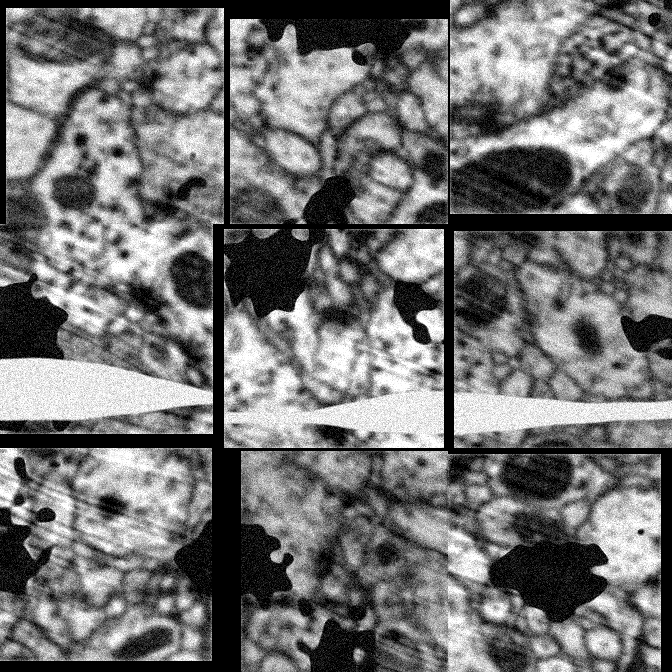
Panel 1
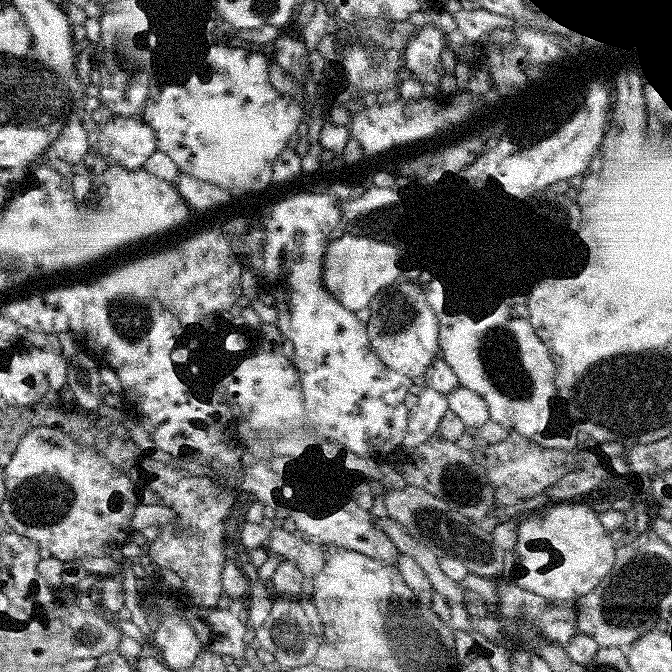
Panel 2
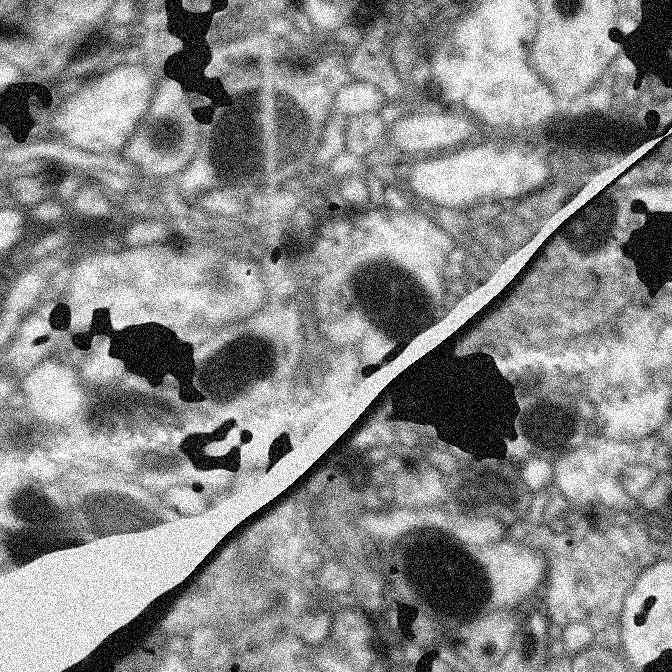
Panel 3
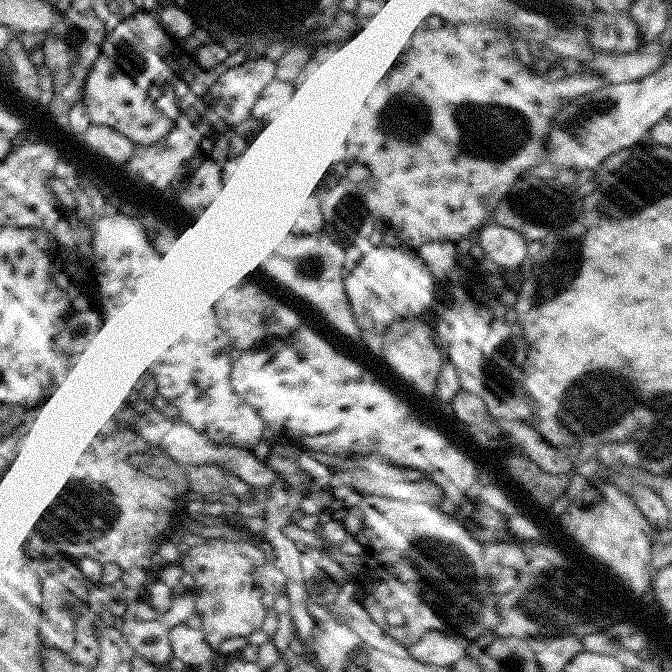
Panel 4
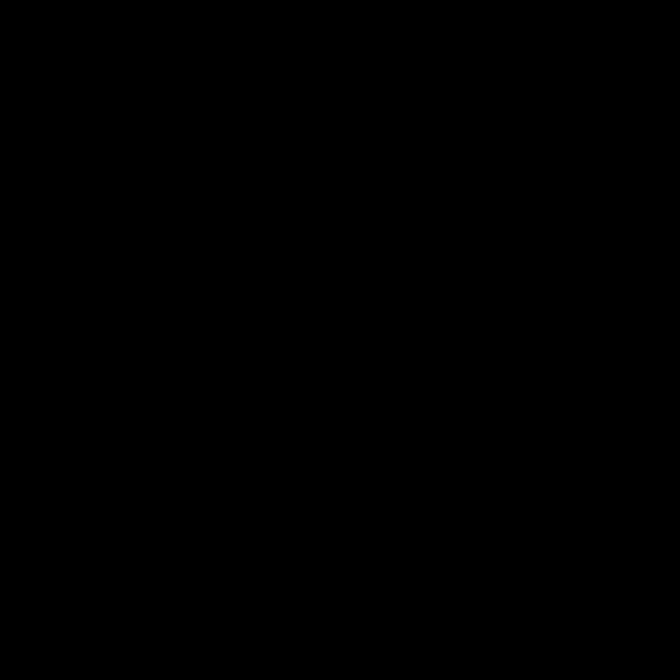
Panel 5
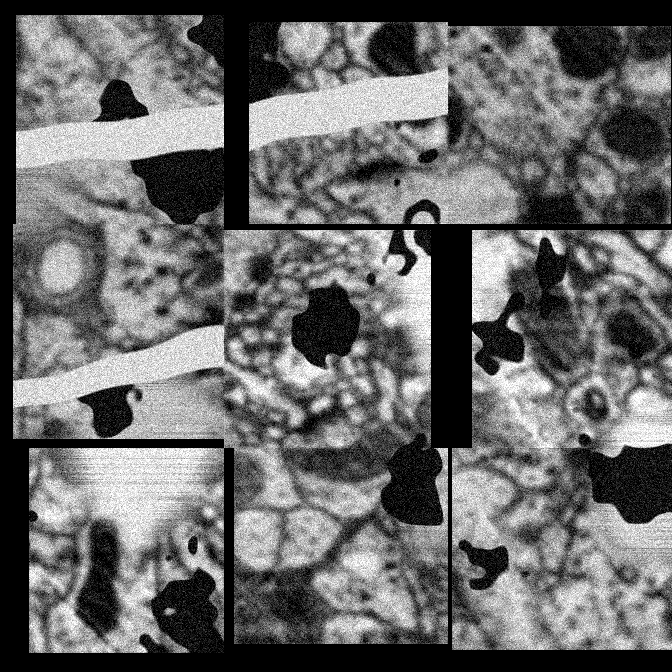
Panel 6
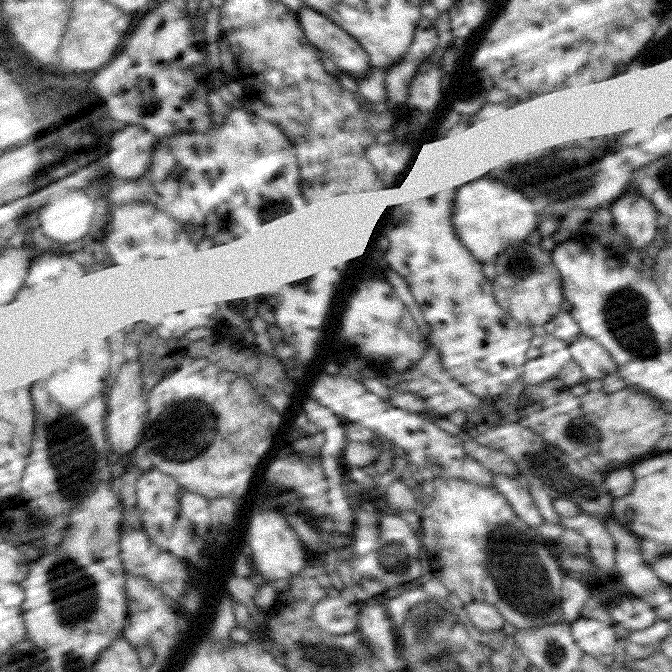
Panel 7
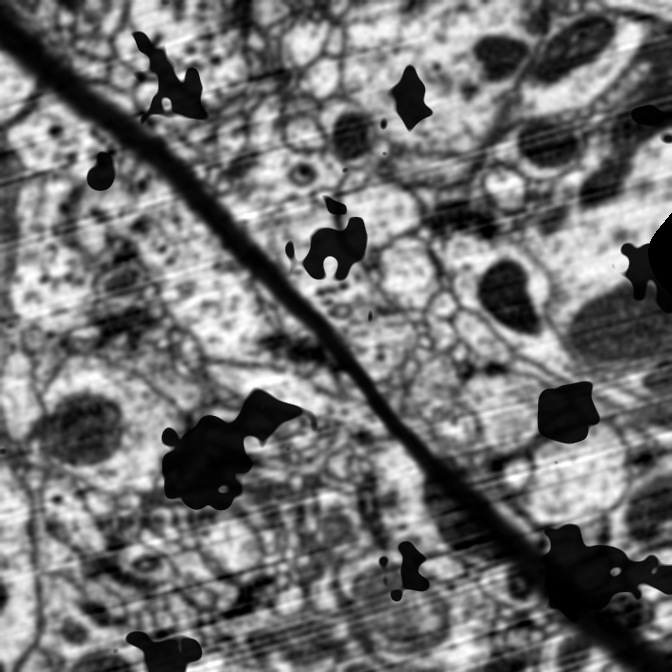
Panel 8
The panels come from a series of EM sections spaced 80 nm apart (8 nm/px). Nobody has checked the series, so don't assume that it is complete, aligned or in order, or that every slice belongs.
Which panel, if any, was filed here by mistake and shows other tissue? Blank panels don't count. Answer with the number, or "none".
3

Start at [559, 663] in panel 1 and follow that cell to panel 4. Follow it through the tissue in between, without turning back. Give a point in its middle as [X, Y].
[590, 669]

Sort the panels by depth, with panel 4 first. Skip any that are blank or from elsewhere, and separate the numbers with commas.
4, 6, 8, 7, 2, 1

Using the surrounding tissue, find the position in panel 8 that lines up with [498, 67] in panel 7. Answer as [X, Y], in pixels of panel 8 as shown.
[377, 109]

